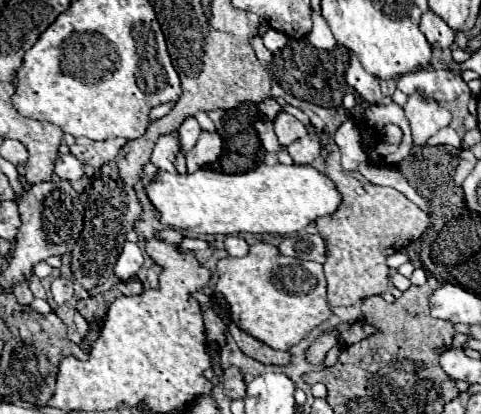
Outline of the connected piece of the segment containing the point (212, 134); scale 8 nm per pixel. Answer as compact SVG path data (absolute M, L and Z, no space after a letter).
M203 131L197 145L185 155L187 157L187 171L193 173L199 167L217 161L221 151L223 151L221 135L217 131Z

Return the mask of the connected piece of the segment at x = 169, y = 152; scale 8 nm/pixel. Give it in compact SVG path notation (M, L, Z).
M163 135L159 137L155 149L153 149L153 155L151 155L151 163L157 167L157 169L163 169L163 171L175 171L175 153L179 151L179 145L177 141L171 137L171 135Z

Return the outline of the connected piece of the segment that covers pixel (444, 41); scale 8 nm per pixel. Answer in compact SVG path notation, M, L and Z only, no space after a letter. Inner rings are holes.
M425 11L423 13L421 31L425 33L427 41L433 47L439 47L439 49L447 49L453 43L453 39L455 39L455 31L439 15L435 15L433 11Z

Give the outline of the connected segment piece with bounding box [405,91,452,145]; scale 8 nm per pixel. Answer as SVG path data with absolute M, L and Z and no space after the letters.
M421 91L409 95L405 105L405 115L411 123L413 141L423 145L425 139L435 135L439 129L448 126L452 120L451 113L435 101L427 101Z

